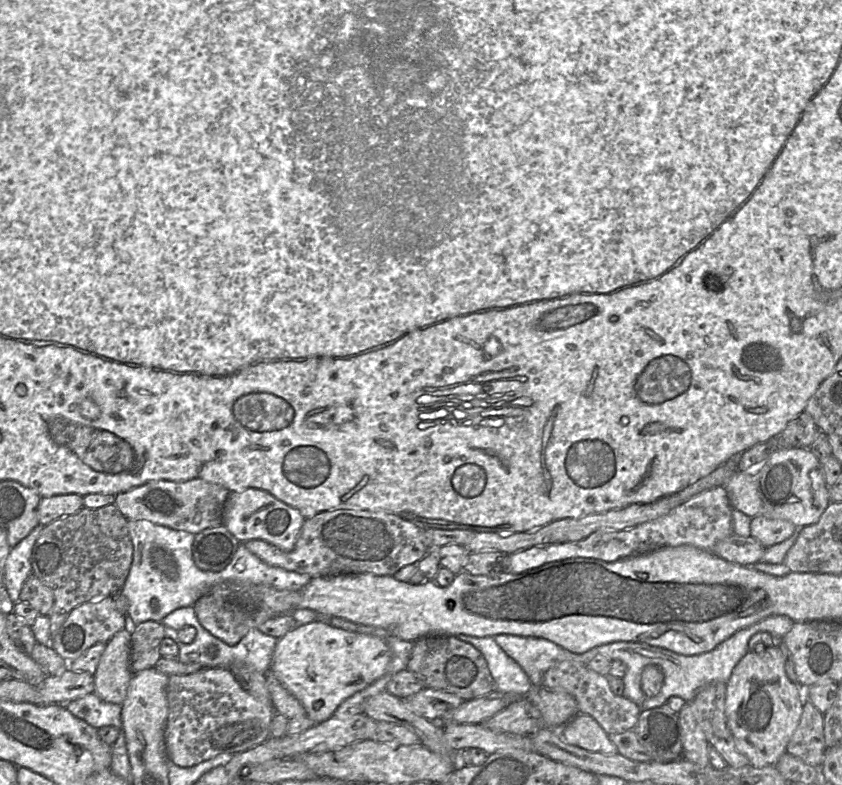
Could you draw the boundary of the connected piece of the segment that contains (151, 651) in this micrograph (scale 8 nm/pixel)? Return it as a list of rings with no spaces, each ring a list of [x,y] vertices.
[[[145,621],[131,634],[131,670],[133,673],[153,668],[161,658],[160,644],[165,637],[161,622]]]

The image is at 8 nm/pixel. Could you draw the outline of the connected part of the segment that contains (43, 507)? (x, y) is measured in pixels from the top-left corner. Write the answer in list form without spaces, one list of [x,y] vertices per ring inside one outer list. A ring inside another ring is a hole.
[[[78,494],[42,498],[38,506],[39,524],[46,526],[57,519],[77,513],[83,507],[83,497]]]

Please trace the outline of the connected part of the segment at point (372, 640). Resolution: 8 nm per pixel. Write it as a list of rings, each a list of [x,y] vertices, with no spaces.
[[[315,620],[295,626],[278,639],[270,671],[300,701],[313,723],[318,724],[330,719],[345,699],[384,676],[390,660],[390,648],[382,638]]]

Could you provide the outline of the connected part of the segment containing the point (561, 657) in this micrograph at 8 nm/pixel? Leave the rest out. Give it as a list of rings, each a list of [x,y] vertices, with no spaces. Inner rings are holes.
[[[500,634],[493,637],[496,644],[526,673],[533,686],[542,686],[545,672],[566,660],[588,664],[597,654],[598,647],[574,654],[551,641],[516,635]]]

